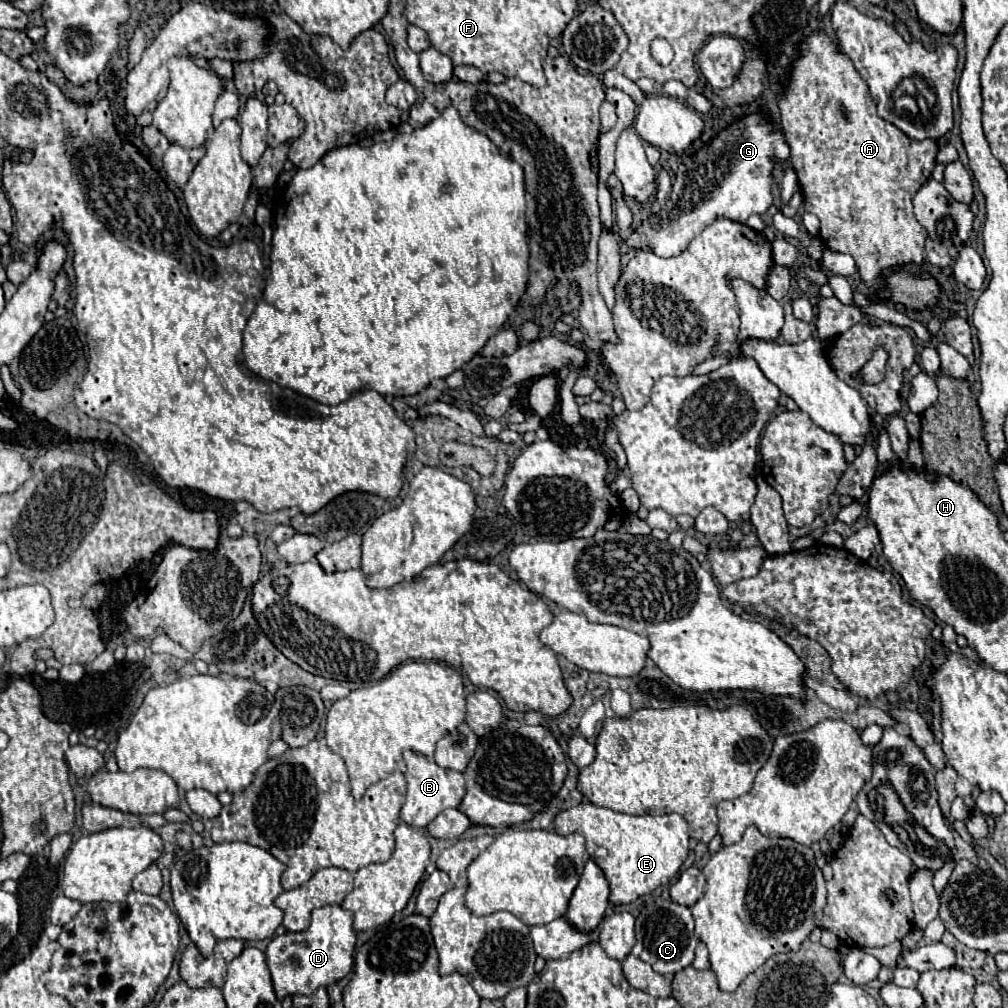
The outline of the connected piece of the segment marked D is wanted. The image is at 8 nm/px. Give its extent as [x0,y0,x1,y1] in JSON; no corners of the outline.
[264,905,356,1001]

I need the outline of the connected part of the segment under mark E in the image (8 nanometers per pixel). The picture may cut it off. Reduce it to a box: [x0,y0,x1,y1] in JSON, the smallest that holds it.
[554,801,688,905]

